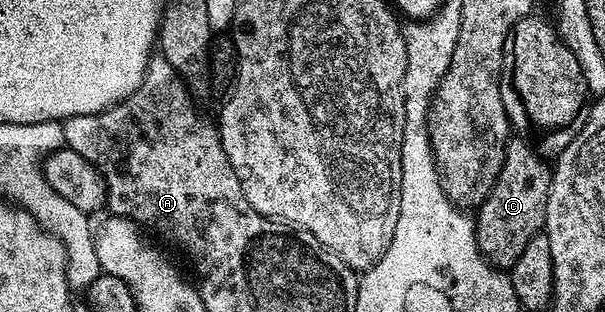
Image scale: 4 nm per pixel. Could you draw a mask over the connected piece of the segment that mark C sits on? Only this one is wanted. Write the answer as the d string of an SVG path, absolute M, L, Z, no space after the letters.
M510 141L497 182L475 214L477 246L490 266L508 271L527 248L527 240L544 231L552 179L550 163L528 141Z

